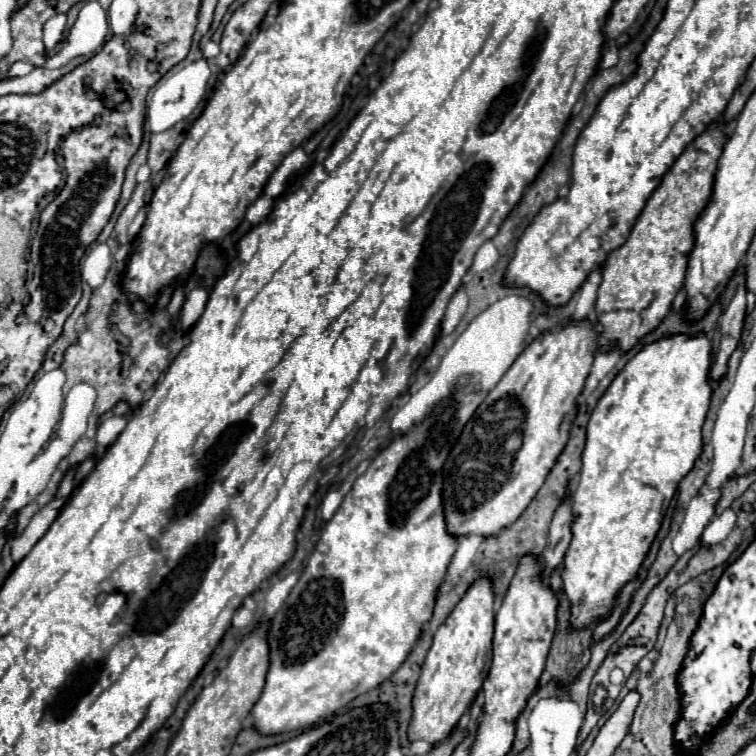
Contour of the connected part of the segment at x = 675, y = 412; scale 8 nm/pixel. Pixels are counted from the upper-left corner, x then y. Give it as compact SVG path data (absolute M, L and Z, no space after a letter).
M674 335L646 345L616 375L588 423L582 471L572 493L572 541L564 555L564 593L570 601L572 629L606 619L622 587L636 579L638 569L660 529L678 483L688 475L702 451L702 425L710 405L710 339Z

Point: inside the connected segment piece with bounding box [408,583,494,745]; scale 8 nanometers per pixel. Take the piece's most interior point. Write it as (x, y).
(457, 663)

